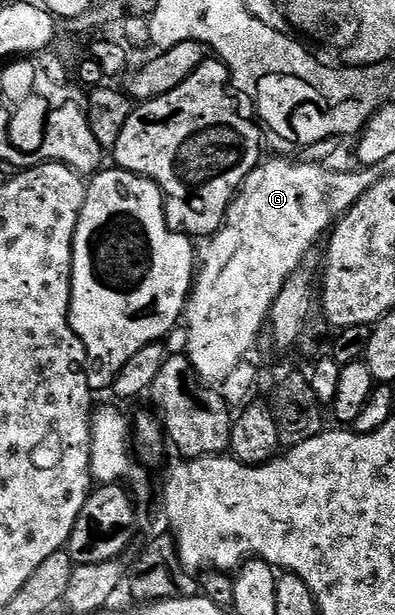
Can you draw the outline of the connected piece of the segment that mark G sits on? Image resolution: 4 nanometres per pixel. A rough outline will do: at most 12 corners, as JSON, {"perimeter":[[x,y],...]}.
{"perimeter":[[267,161],[211,237],[186,355],[220,386],[378,179]]}

